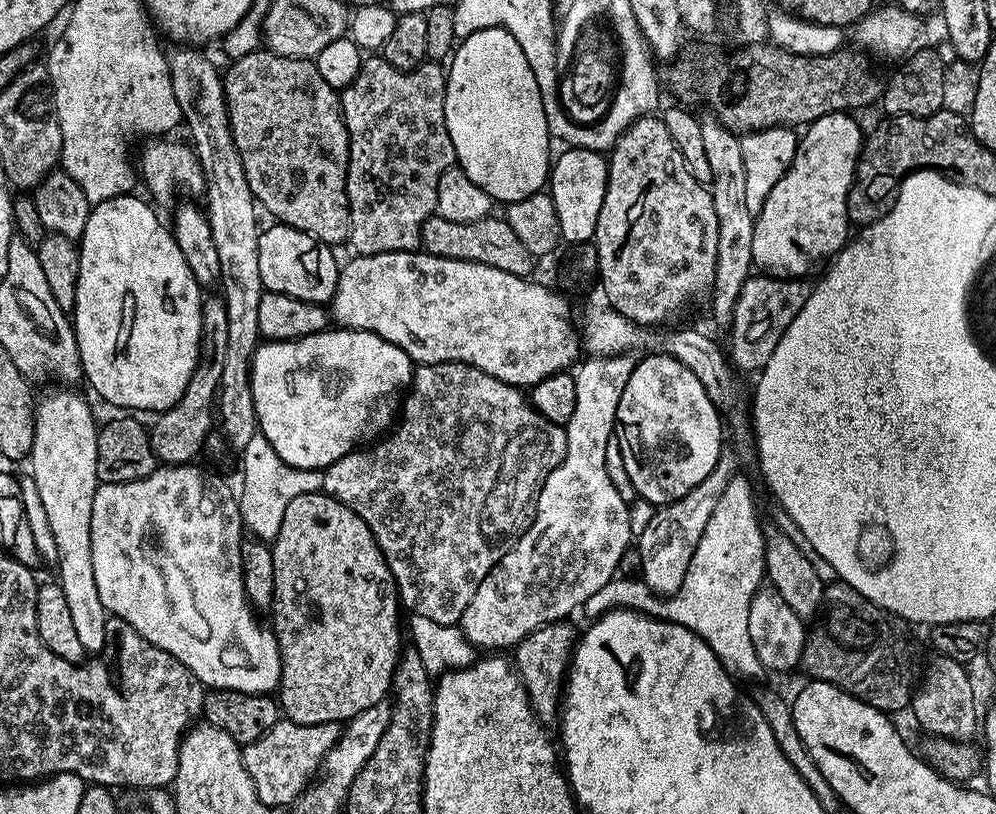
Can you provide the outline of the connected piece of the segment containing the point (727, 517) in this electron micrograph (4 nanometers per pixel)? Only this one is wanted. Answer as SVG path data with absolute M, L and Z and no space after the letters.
M742 474L732 475L726 490L718 499L718 506L710 515L699 539L694 556L690 559L681 588L671 596L656 595L640 578L606 582L595 594L586 598L582 615L585 621L600 619L608 612L628 608L641 612L655 620L669 620L678 626L686 626L720 659L720 665L733 677L745 676L756 680L765 675L765 668L754 654L754 642L750 642L750 602L766 580L764 571L764 541L766 532L760 529L760 512L756 509L756 496L752 484Z

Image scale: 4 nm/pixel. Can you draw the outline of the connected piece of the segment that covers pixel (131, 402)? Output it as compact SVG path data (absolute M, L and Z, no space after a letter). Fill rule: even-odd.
M136 194L110 198L106 202L95 205L88 215L86 230L78 241L80 249L80 265L78 266L78 290L76 291L76 306L74 309L74 327L76 341L80 351L80 367L83 379L108 404L116 408L133 408L133 413L152 412L159 414L172 408L182 398L190 378L194 374L196 364L200 360L200 331L202 318L200 306L202 303L202 285L194 278L190 266L186 266L186 258L182 258L182 250L178 250L178 242L172 236L169 225L156 217L157 209L147 199L139 200Z

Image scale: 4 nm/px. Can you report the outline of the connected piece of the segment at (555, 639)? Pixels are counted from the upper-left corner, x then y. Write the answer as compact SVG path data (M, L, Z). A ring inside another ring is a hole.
M568 622L546 624L534 632L528 633L514 649L514 667L520 682L528 692L532 701L532 710L541 721L555 721L562 707L562 693L568 675L568 666L572 659L574 645L578 640L578 632Z

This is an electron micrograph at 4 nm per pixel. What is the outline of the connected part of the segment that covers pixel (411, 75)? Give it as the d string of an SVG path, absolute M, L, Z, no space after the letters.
M383 58L376 60L365 59L360 65L357 76L342 90L340 96L340 113L344 116L344 125L348 131L348 173L346 174L346 194L350 205L350 234L348 240L356 247L355 251L362 256L370 254L386 254L387 252L415 252L420 248L420 235L422 226L436 215L436 203L438 202L438 178L446 174L456 164L456 151L454 142L450 142L450 134L446 130L446 110L444 99L446 98L446 72L436 62L419 64L413 72L403 72Z

